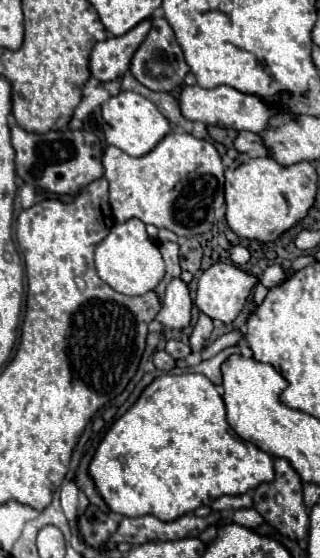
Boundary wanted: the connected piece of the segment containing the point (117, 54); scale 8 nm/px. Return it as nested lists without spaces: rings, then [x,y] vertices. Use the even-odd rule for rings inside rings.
[[[150,21],[138,23],[132,31],[120,37],[108,37],[92,49],[90,55],[90,75],[96,81],[114,81],[122,73],[128,71],[128,63],[138,49],[138,45],[146,39],[150,31]]]

